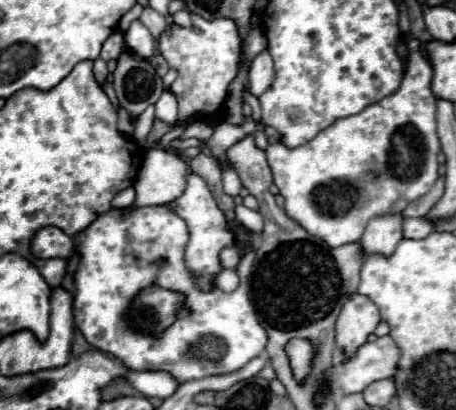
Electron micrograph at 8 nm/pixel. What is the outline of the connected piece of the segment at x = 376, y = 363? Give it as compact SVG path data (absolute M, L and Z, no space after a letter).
M389 336L363 344L355 358L343 364L339 350L333 352L333 370L329 384L343 394L363 392L371 382L393 378L399 362L399 348Z

